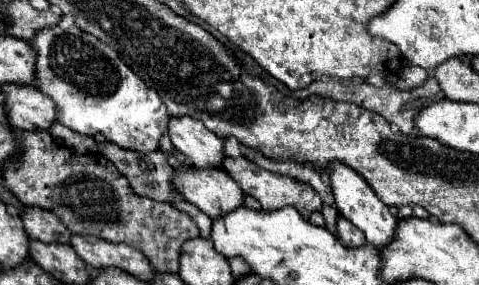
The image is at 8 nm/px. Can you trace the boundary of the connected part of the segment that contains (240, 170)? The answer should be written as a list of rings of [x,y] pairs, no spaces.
[[[239,156],[239,158],[223,158],[223,170],[241,186],[241,190],[245,190],[245,194],[253,196],[261,204],[263,210],[295,206],[303,218],[309,218],[311,212],[321,210],[321,198],[309,184],[303,184],[303,182],[291,178],[291,176],[285,176],[285,174],[273,174],[269,170],[263,170],[255,162],[247,160],[243,156]]]

